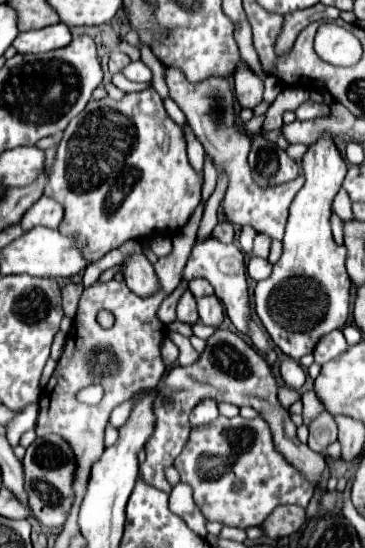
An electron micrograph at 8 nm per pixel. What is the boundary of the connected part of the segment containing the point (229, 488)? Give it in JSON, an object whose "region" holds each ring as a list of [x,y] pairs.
{"region":[[[218,417],[210,425],[192,427],[190,439],[184,445],[182,453],[174,459],[174,467],[180,473],[180,481],[188,483],[194,493],[194,503],[200,507],[202,515],[208,521],[218,521],[228,527],[246,529],[250,525],[262,525],[264,519],[278,505],[300,505],[306,507],[314,487],[274,449],[270,427],[262,417],[244,419],[244,417]]]}

